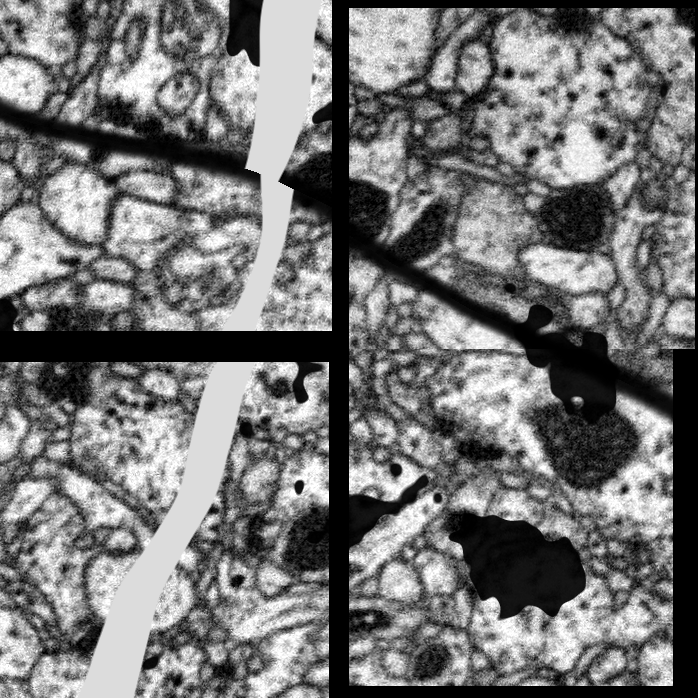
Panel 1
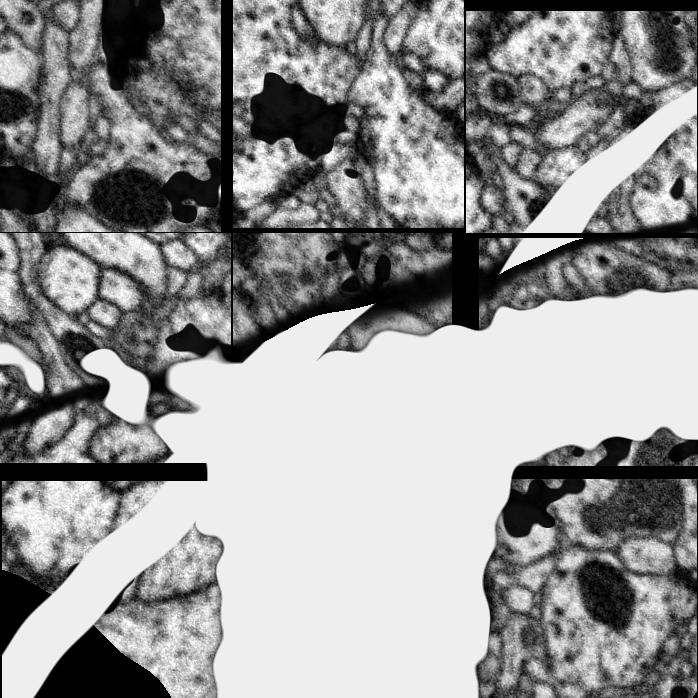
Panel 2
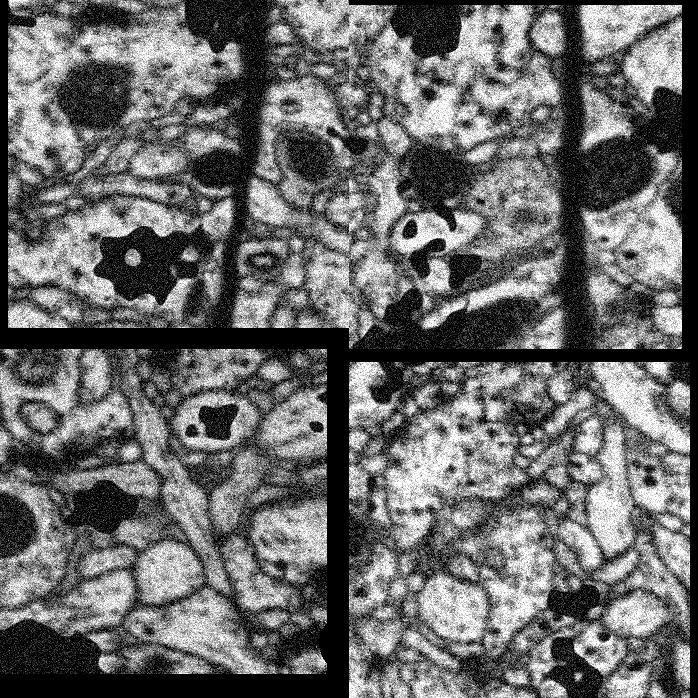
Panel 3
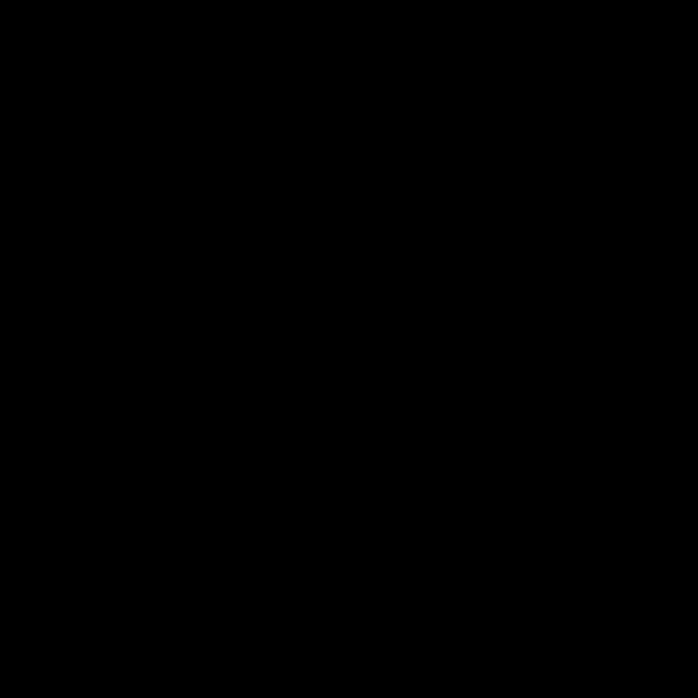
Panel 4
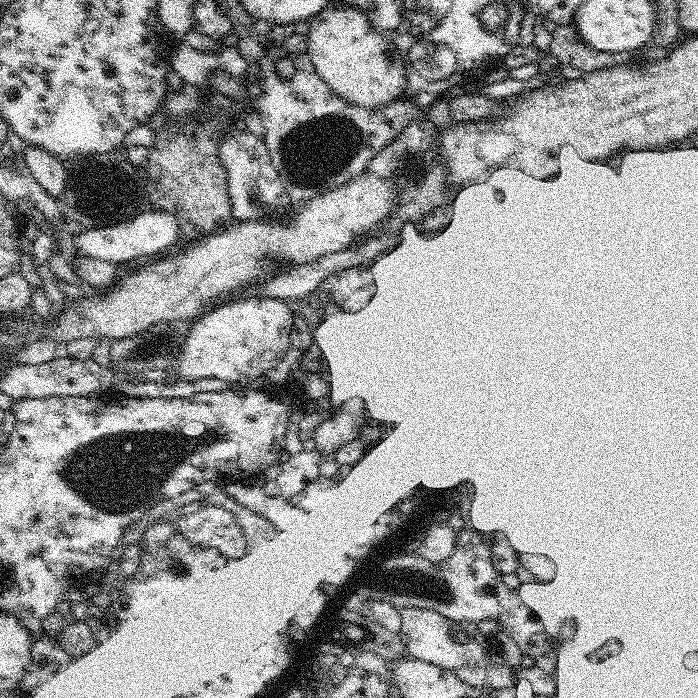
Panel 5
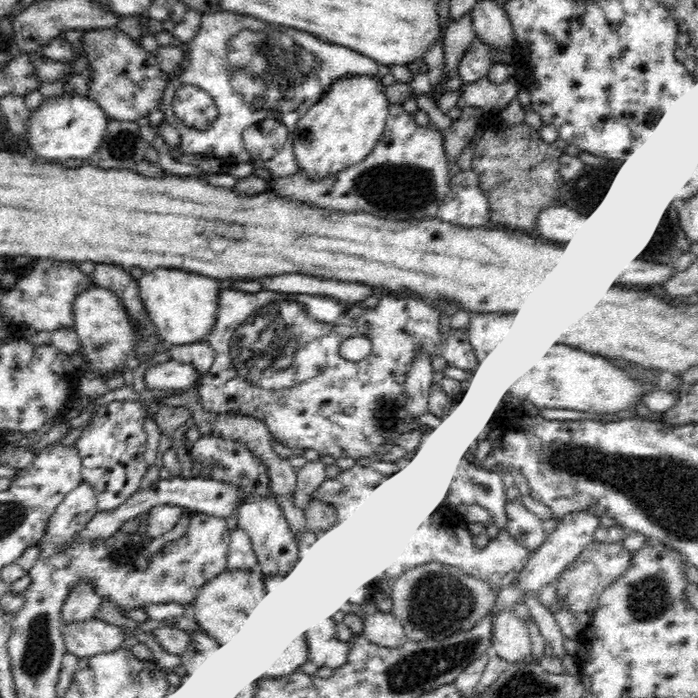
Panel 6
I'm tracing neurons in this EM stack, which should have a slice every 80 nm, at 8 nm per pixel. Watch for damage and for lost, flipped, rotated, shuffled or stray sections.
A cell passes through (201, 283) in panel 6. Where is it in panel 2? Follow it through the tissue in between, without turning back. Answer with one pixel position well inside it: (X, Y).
(69, 279)

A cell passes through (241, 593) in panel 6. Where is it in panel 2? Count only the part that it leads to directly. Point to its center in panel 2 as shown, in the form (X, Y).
(335, 1)

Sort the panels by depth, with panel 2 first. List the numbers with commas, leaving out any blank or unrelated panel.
2, 3, 1, 5, 6

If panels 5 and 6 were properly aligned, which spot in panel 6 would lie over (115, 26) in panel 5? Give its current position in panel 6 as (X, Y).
(560, 51)

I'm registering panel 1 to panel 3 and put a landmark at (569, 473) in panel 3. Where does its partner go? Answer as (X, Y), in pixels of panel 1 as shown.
(16, 448)

